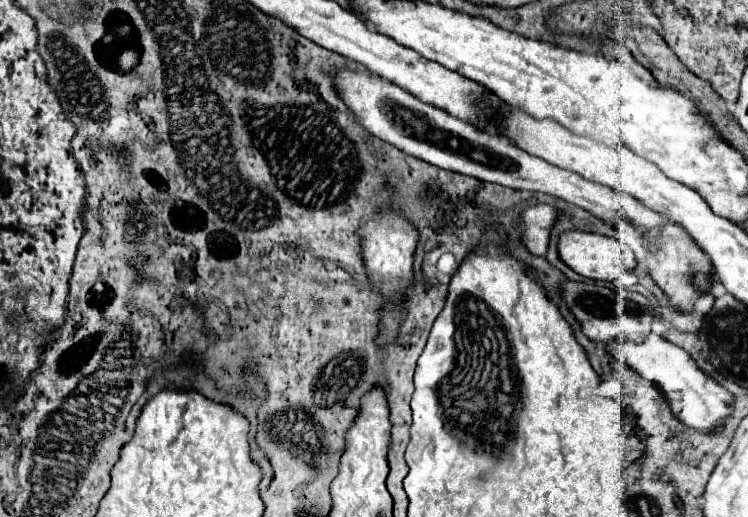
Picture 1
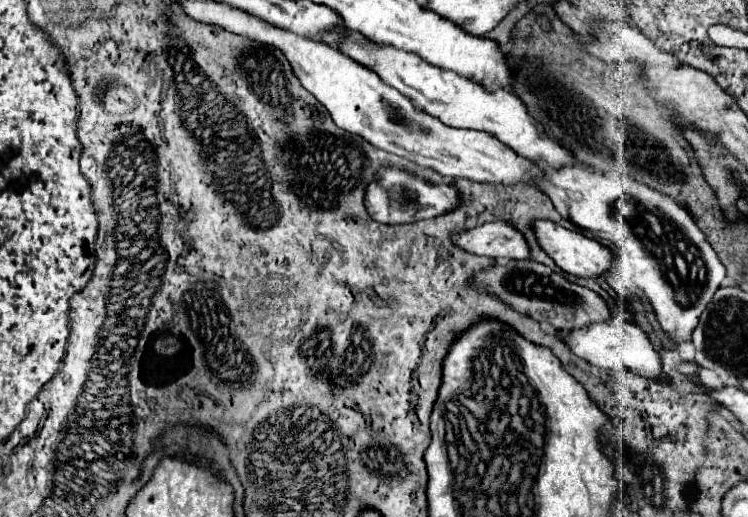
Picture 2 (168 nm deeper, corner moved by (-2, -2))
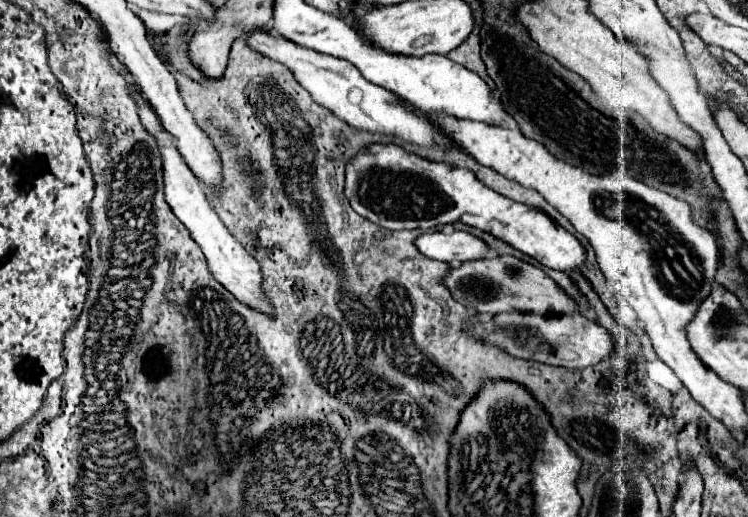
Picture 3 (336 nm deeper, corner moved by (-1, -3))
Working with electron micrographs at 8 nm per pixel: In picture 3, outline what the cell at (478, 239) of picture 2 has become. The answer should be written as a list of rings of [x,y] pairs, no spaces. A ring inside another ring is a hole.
[[[429,232],[415,238],[415,246],[421,254],[431,260],[457,264],[485,258],[489,248],[483,240],[475,238],[469,232]]]

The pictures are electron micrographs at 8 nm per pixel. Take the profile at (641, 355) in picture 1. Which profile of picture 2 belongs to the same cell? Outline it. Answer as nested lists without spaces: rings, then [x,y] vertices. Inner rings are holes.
[[[614,317],[608,323],[594,323],[594,325],[588,325],[586,329],[572,331],[572,333],[560,333],[560,335],[564,337],[564,341],[570,345],[570,349],[578,357],[586,359],[588,363],[592,363],[596,367],[618,371],[618,367],[624,365],[632,373],[636,373],[644,379],[658,379],[658,381],[666,379],[666,375],[662,371],[660,353],[654,347],[654,343],[650,341],[650,337],[638,325],[628,323],[622,317]]]

